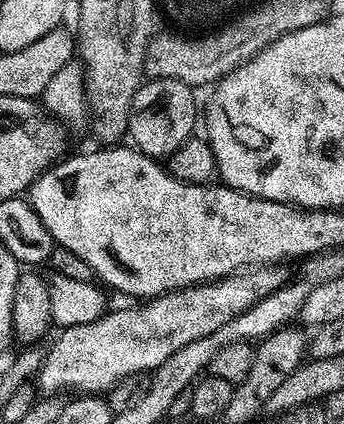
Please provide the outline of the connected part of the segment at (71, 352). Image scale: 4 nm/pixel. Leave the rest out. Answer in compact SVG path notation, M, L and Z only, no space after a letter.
M263 266L253 270L245 271L243 274L235 274L233 276L226 276L223 280L214 280L208 284L198 284L194 288L181 288L178 292L163 292L160 296L147 299L145 302L138 302L135 308L118 308L107 311L105 316L101 316L96 322L85 324L84 326L72 326L71 328L61 329L57 334L58 337L54 340L54 345L49 349L45 349L42 366L38 369L36 377L36 384L39 389L43 388L43 393L58 394L54 392L70 392L66 394L106 394L110 389L115 388L118 383L124 378L128 378L137 372L145 372L147 374L153 373L155 368L158 368L168 358L172 358L172 354L176 354L176 350L180 350L180 346L188 346L188 342L196 342L196 338L204 338L208 334L212 334L216 330L220 330L220 326L224 326L228 322L232 322L232 318L236 318L240 314L244 314L244 310L248 310L260 298L264 298L268 293L274 292L275 289L282 286L284 277L282 277L283 269L278 266Z

